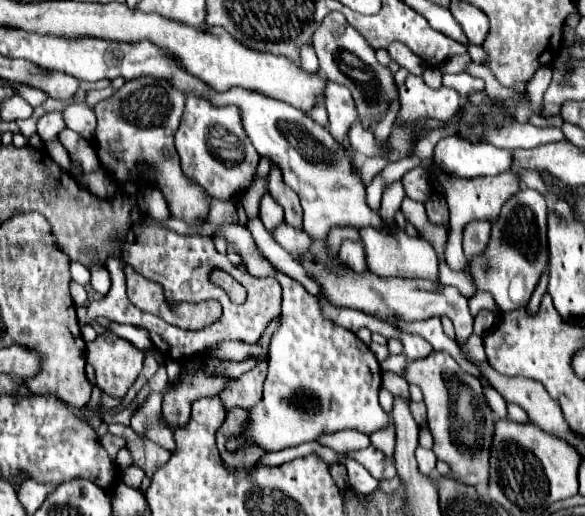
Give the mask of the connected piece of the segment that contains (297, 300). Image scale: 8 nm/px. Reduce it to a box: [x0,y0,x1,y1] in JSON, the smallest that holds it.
[216,224,390,452]

